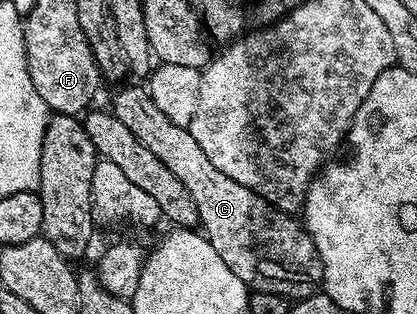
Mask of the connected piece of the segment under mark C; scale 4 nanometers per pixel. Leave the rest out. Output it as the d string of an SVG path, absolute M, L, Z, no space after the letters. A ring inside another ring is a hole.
M132 84L118 89L110 111L174 178L178 178L178 182L182 182L182 186L186 186L190 198L194 198L194 206L198 206L202 235L218 250L218 258L222 258L249 289L289 298L303 298L317 291L324 278L324 267L303 223L296 221L295 224L289 213L280 212L254 194L254 190L234 182L234 178L226 178L226 174L206 158L202 146L194 142L194 134L170 122L170 118L158 110L147 87Z

